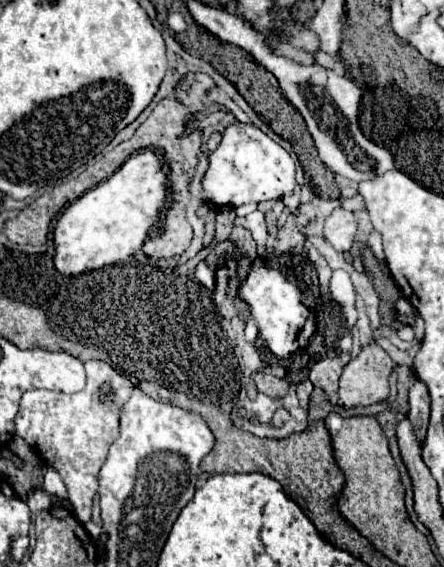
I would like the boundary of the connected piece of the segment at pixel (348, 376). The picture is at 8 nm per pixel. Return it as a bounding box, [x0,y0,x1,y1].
[339,344,395,408]

